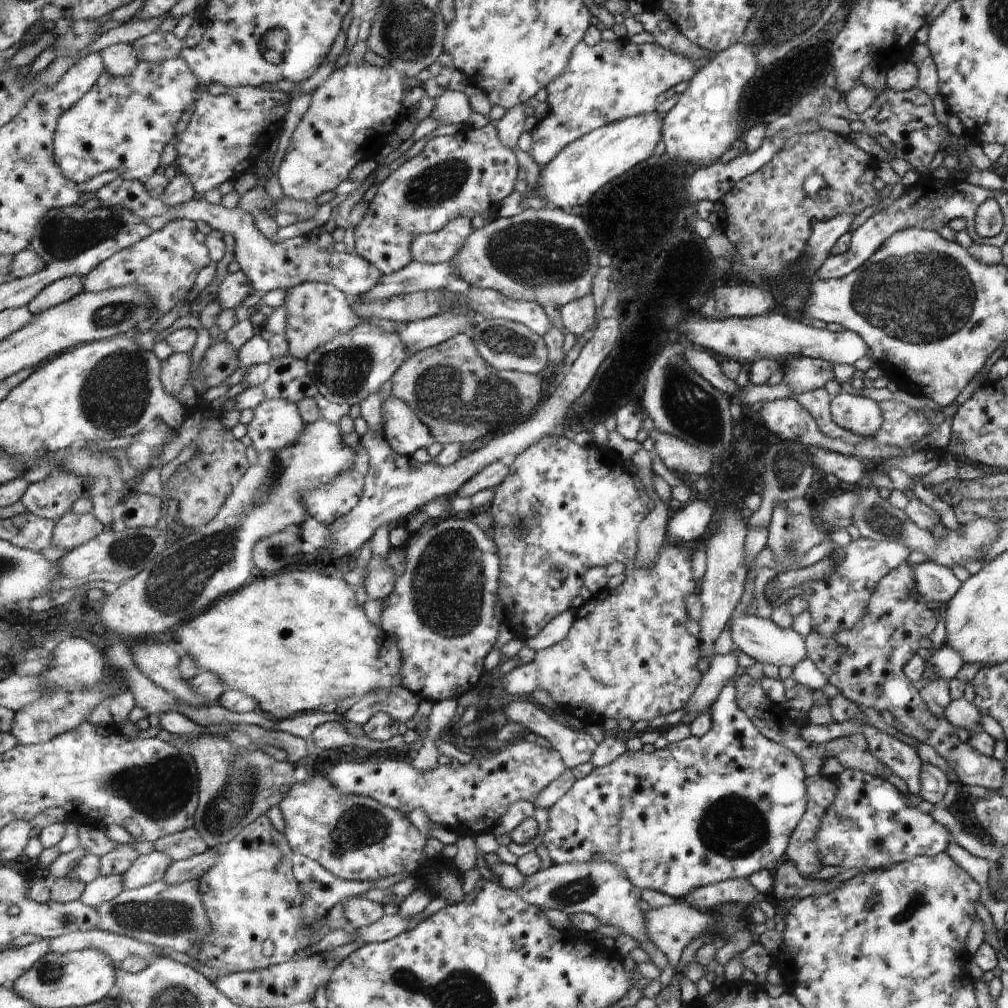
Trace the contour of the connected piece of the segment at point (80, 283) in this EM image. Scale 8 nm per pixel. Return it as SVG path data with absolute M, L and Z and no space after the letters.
M72 276L58 280L56 284L51 284L44 292L37 296L31 303L30 308L35 315L44 314L51 308L56 308L73 298L76 298L84 290L84 278Z

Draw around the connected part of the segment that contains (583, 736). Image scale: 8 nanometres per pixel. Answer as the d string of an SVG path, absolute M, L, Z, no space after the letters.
M514 700L502 709L508 721L522 724L526 730L546 737L553 748L563 755L568 768L573 769L578 764L590 761L598 746L582 727L565 727L532 702Z

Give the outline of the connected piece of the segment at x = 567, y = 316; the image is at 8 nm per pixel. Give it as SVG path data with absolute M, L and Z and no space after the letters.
M588 294L584 298L578 298L559 308L559 315L564 328L578 337L582 336L596 322L594 310L596 310L594 298L592 298L592 294Z

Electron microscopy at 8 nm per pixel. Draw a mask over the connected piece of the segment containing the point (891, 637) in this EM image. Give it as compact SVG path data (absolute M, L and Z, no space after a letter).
M905 561L882 578L868 601L867 613L854 628L838 630L832 636L822 636L811 630L805 638L806 654L828 682L849 701L862 710L873 708L879 714L884 710L890 712L899 733L930 744L956 772L960 786L982 786L996 791L1004 785L1004 774L1007 773L1002 763L976 752L968 743L962 743L956 735L957 728L928 710L922 692L904 674L907 662L914 656L912 644L929 636L934 628L936 616L926 608L924 598L912 580L912 568Z

